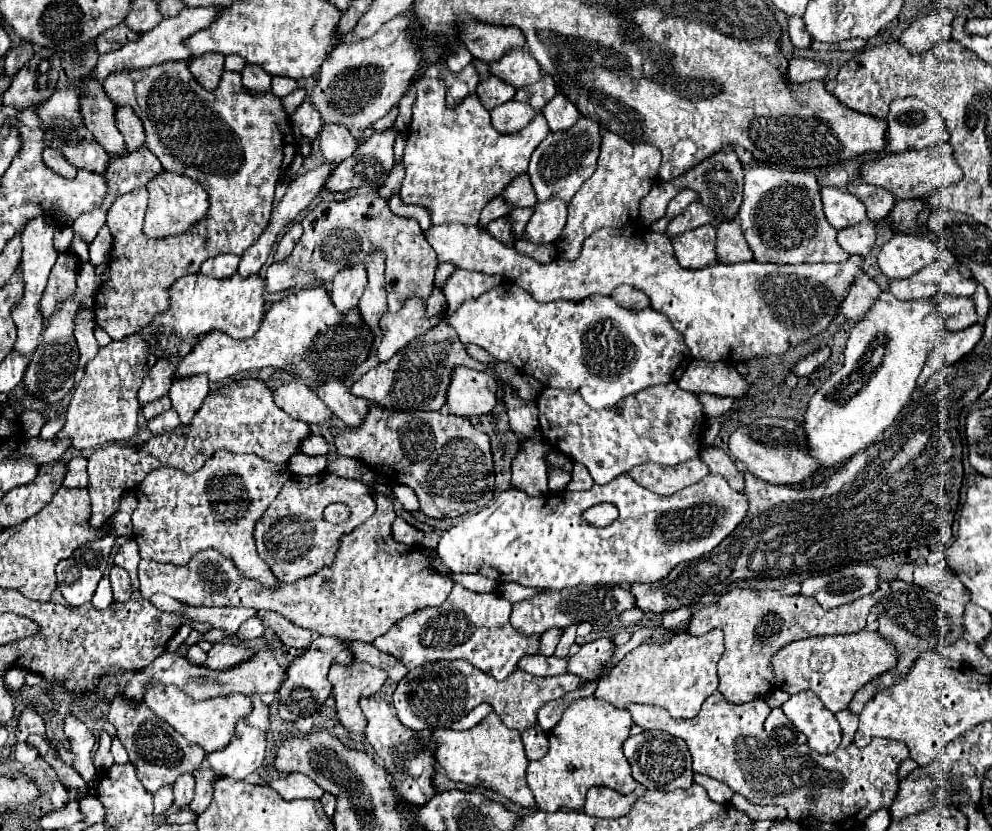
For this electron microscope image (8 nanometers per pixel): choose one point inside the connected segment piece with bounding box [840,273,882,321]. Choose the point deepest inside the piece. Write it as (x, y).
(863, 293)

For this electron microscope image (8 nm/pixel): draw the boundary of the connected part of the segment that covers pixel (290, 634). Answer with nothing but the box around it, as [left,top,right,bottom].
[258,611,312,649]

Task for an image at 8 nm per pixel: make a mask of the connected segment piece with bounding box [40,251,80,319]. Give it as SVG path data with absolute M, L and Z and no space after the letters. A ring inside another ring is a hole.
M70 251L58 253L58 259L56 259L52 273L50 273L50 279L48 279L46 293L44 293L42 303L40 303L46 319L50 319L50 315L56 311L56 305L62 299L68 299L74 293L78 269L80 269L80 263L74 257L74 253L70 253Z

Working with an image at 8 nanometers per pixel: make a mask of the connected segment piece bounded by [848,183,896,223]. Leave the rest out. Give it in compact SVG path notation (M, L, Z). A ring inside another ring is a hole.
M852 183L852 185L848 185L848 191L866 205L868 219L874 223L886 219L888 213L892 211L892 207L896 205L896 197L890 191L868 185L868 183Z

